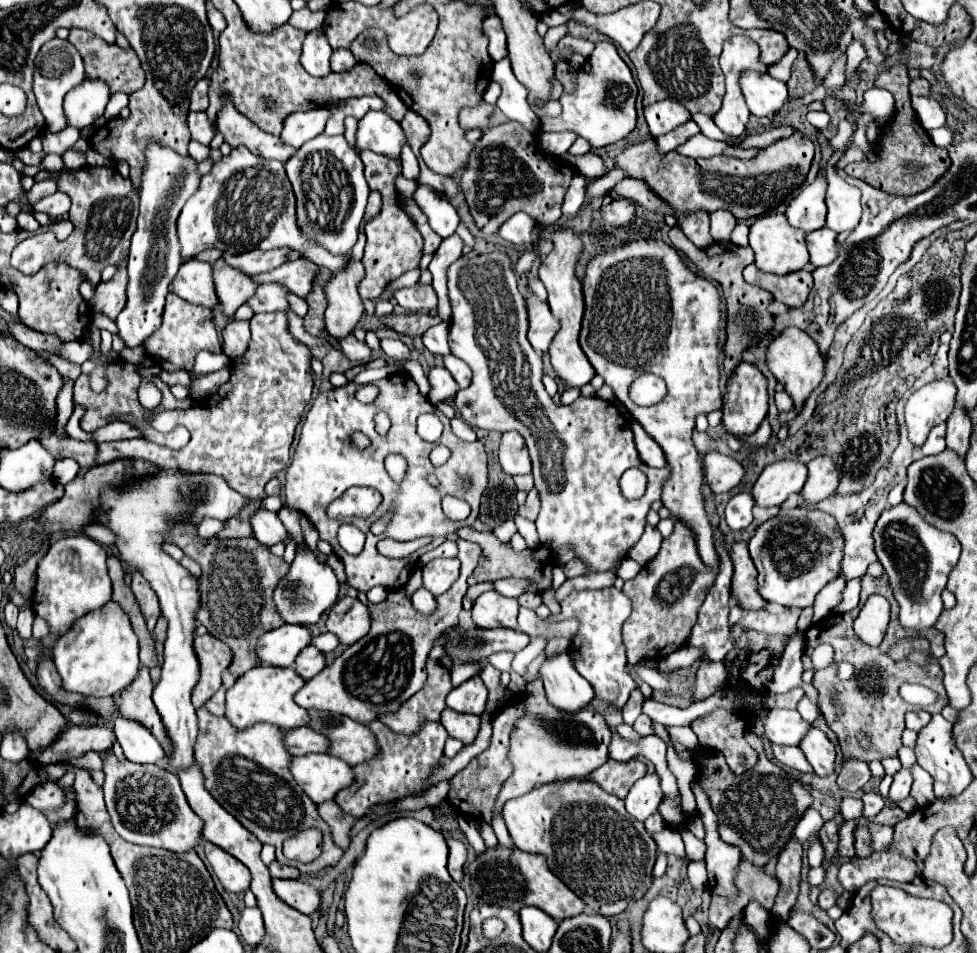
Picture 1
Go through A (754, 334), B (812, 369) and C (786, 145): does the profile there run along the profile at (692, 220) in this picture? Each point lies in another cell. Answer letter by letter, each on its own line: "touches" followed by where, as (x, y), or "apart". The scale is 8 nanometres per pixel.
A: touches (691, 241)
B: apart
C: touches (695, 211)

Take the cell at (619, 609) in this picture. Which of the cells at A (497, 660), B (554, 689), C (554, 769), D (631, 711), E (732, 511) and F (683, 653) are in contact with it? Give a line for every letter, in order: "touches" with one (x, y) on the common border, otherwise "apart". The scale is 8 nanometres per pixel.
A: apart
B: touches (583, 676)
C: touches (596, 710)
D: touches (628, 697)
E: apart
F: apart

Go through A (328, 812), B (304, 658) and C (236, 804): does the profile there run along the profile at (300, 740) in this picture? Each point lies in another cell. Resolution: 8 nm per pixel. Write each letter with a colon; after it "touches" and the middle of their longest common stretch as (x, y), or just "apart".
A: apart
B: apart
C: touches (286, 746)

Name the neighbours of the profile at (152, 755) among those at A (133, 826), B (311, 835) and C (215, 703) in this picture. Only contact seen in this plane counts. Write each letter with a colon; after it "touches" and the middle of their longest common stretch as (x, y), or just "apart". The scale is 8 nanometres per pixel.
A: touches (142, 763)
B: apart
C: apart

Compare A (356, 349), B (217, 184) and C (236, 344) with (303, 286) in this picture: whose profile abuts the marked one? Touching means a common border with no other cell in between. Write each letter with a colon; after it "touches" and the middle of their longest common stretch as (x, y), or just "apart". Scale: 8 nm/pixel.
A: apart
B: touches (312, 261)
C: apart

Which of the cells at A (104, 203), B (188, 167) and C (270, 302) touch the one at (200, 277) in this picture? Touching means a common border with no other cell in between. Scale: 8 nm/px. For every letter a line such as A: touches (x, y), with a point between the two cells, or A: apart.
A: apart
B: touches (174, 276)
C: apart

